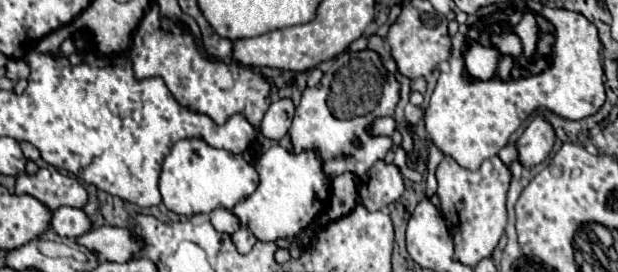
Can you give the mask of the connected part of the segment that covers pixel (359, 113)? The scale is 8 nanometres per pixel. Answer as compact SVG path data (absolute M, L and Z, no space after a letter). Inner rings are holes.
M365 49L347 57L349 59L335 59L333 67L329 73L325 73L321 83L303 91L289 137L293 143L293 153L313 149L323 165L323 171L331 179L345 171L365 179L371 165L375 165L375 161L381 161L393 147L389 137L367 135L367 127L375 117L393 115L395 103L399 99L399 83L387 73L375 51ZM355 137L363 141L363 147L353 147Z

